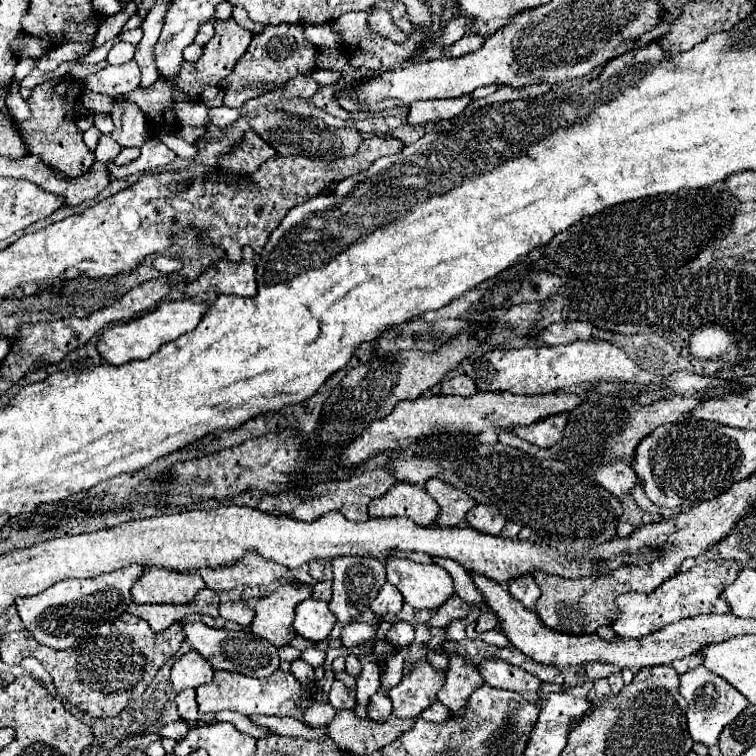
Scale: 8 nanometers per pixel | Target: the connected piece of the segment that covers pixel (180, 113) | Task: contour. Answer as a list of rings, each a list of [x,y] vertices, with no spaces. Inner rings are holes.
[[[184,97],[176,99],[176,117],[180,125],[206,127],[208,125],[208,107],[204,103],[194,103]]]

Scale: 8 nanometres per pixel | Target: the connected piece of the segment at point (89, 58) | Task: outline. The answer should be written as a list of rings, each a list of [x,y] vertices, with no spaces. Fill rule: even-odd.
[[[104,43],[102,47],[98,47],[98,49],[94,49],[94,51],[90,51],[86,57],[80,57],[76,63],[80,63],[80,65],[92,65],[92,63],[100,63],[100,61],[104,61],[106,59],[106,55],[108,55],[108,51],[110,51],[110,47],[112,47],[114,43]]]

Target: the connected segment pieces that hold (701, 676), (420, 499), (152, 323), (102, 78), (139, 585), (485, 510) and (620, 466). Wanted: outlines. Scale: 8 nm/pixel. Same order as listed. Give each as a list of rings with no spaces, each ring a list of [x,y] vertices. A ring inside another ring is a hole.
[[[696,667],[692,671],[686,671],[680,675],[680,695],[688,701],[688,731],[696,743],[702,743],[706,747],[712,747],[718,743],[720,731],[736,719],[736,715],[748,705],[744,695],[736,691],[728,681],[724,681],[720,675],[706,671],[706,667]]]
[[[396,483],[386,495],[372,499],[368,505],[370,517],[410,517],[420,525],[434,525],[440,505],[424,491],[422,485]]]
[[[180,299],[180,301],[164,301],[158,305],[154,311],[148,311],[132,321],[126,321],[122,325],[114,325],[102,333],[98,339],[96,347],[100,355],[110,363],[110,365],[124,365],[128,361],[142,361],[148,359],[160,345],[176,341],[180,335],[192,331],[200,319],[204,317],[208,305],[206,303],[196,303],[194,299]]]
[[[128,61],[116,67],[108,65],[106,69],[90,75],[86,79],[86,87],[108,97],[118,97],[136,89],[138,81],[140,81],[140,69],[136,61]]]
[[[148,567],[144,575],[132,585],[132,603],[190,603],[204,587],[196,573],[170,573],[166,569]]]
[[[476,505],[472,511],[468,511],[466,521],[476,531],[488,535],[500,535],[506,523],[506,519],[496,511],[496,507],[488,507],[488,505]]]
[[[608,463],[608,465],[598,467],[596,481],[606,491],[612,491],[612,495],[622,497],[634,489],[638,477],[632,471],[632,467],[626,463]]]

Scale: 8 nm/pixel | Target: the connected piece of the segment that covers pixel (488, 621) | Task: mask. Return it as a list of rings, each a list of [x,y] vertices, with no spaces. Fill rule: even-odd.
[[[482,613],[472,625],[468,625],[466,628],[466,636],[471,639],[476,639],[476,637],[480,637],[484,631],[490,631],[490,629],[494,629],[496,627],[496,615],[492,615],[492,613]]]

